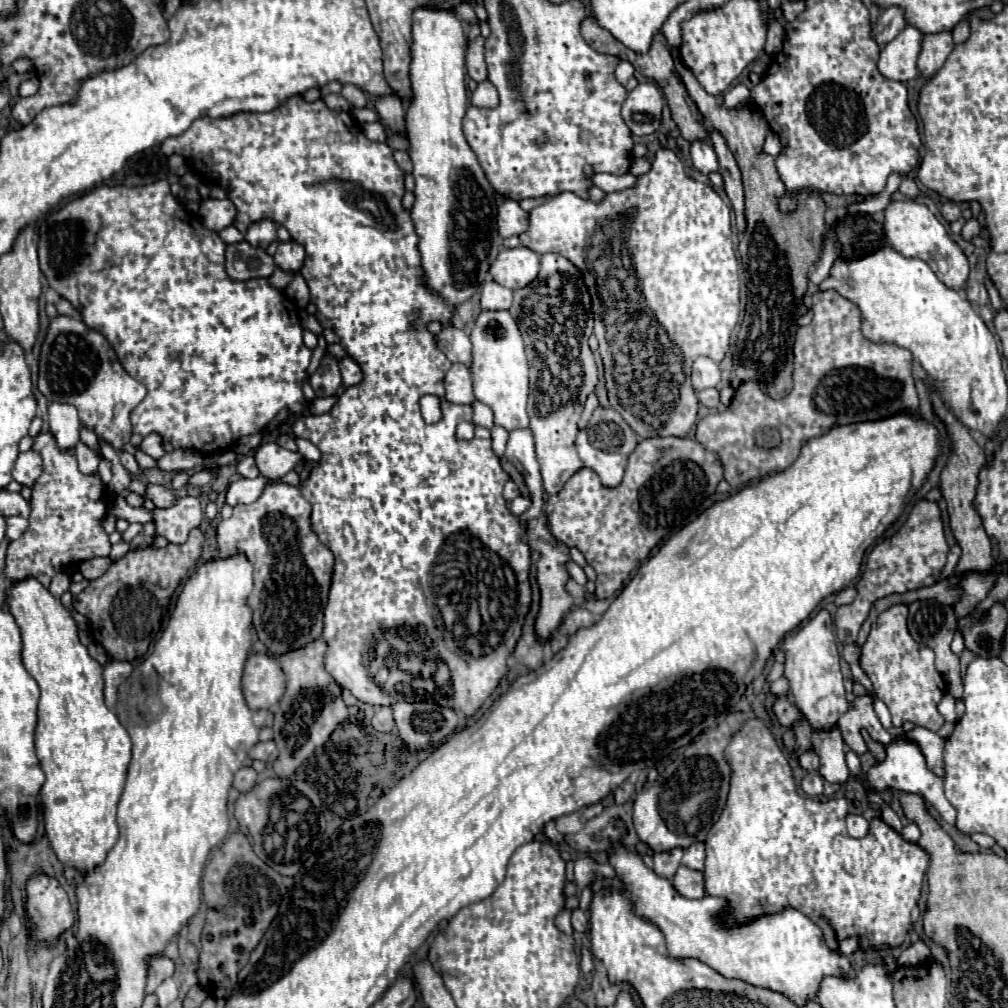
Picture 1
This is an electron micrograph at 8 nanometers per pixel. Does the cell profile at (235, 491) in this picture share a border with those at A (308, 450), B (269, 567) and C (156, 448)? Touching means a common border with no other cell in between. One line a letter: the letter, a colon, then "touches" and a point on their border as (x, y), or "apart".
A: apart
B: touches (256, 499)
C: apart

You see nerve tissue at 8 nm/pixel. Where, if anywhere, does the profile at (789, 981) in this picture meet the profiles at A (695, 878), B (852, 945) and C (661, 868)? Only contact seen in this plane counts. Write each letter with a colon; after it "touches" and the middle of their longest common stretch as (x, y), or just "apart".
A: touches (683, 895)
B: touches (842, 953)
C: touches (657, 874)

